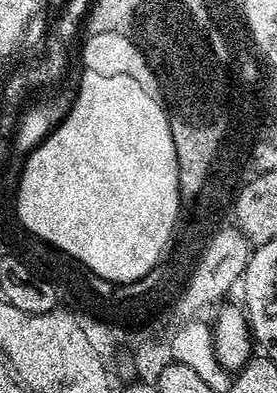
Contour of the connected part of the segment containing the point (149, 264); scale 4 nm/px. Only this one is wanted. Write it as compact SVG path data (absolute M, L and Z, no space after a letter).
M102 75L80 76L80 87L74 107L66 117L45 138L45 145L37 150L37 155L31 156L29 170L25 171L25 180L21 186L21 215L29 227L45 235L47 241L61 243L62 249L68 249L71 257L85 259L85 271L93 275L110 275L111 284L126 285L144 278L149 271L163 258L170 246L173 226L176 223L177 212L180 209L179 177L177 176L177 161L175 144L171 137L171 125L166 108L158 101L156 94L140 78L129 83L125 78L111 81Z

